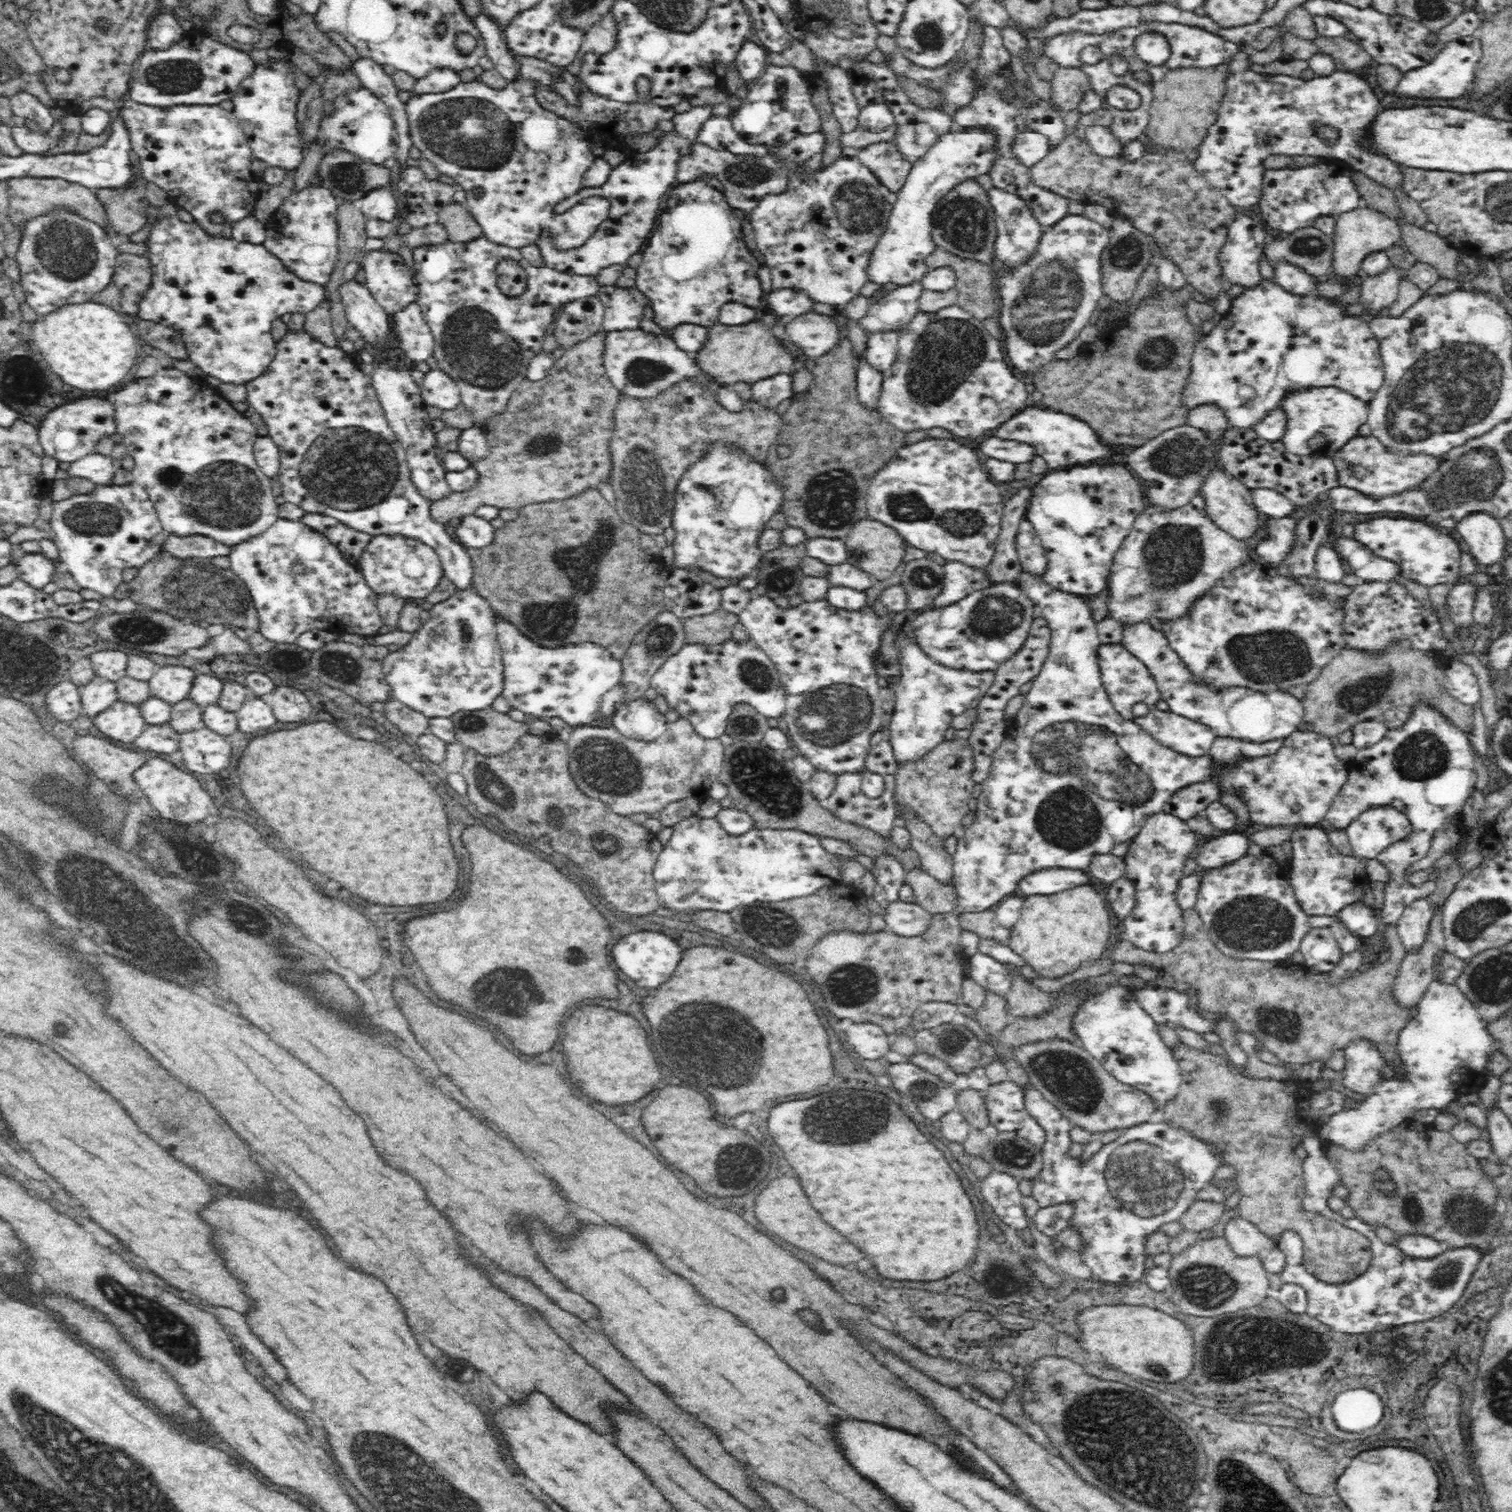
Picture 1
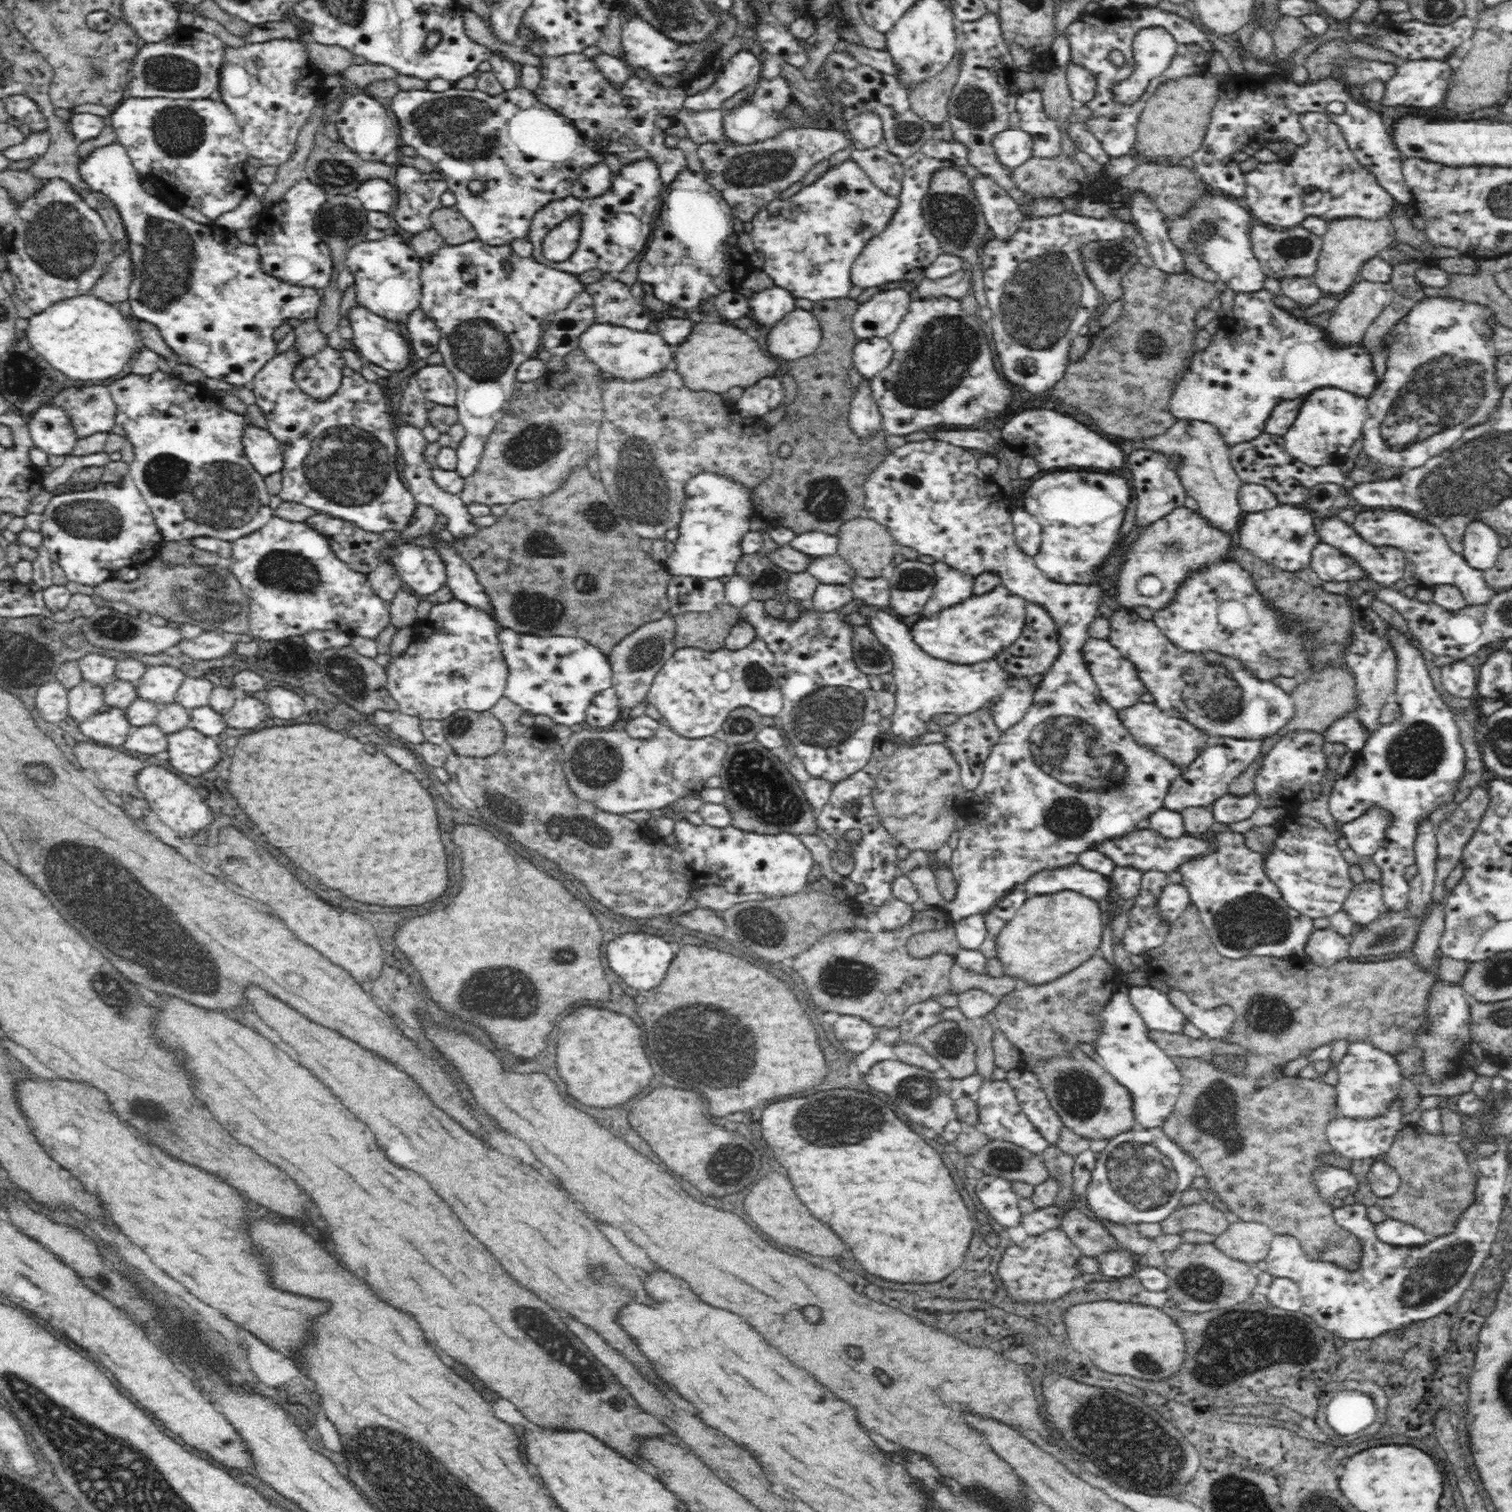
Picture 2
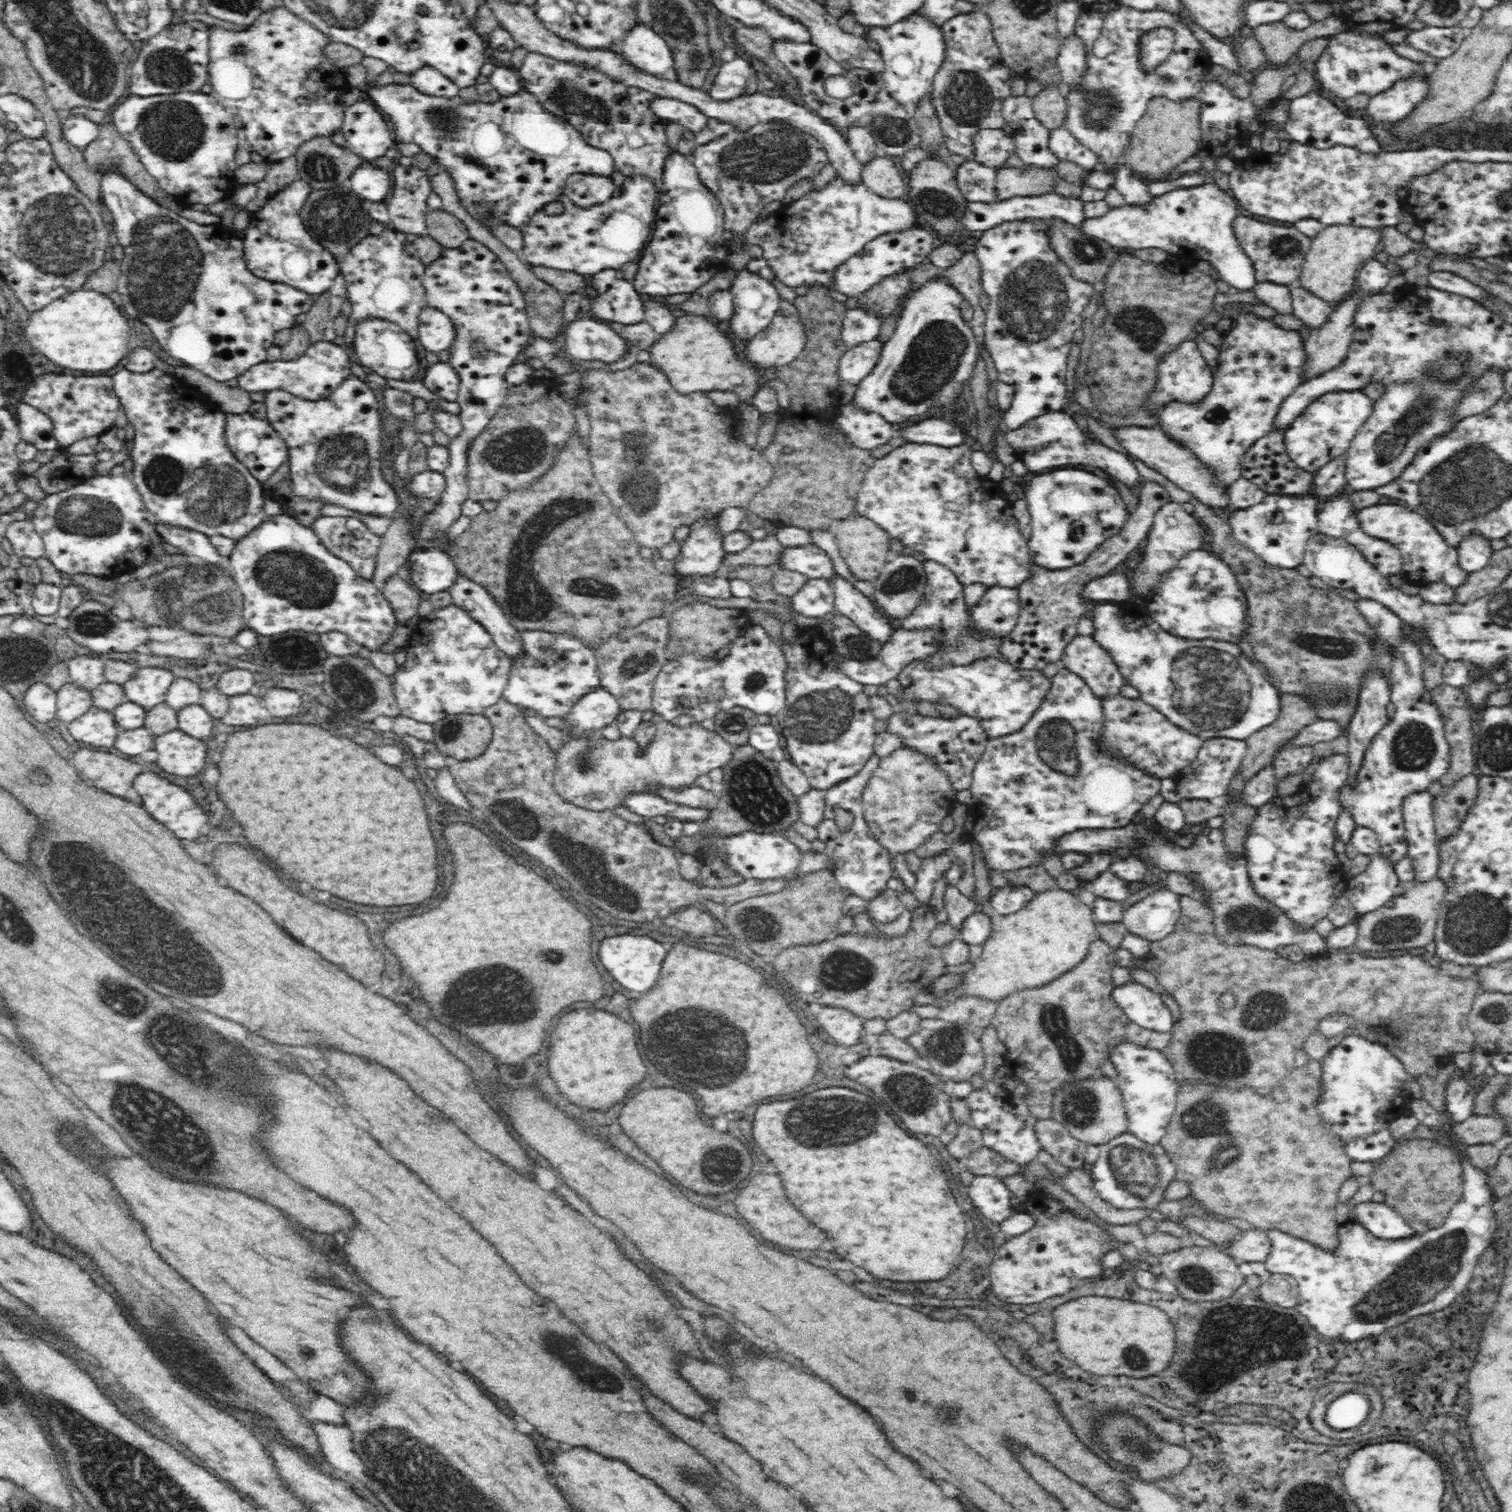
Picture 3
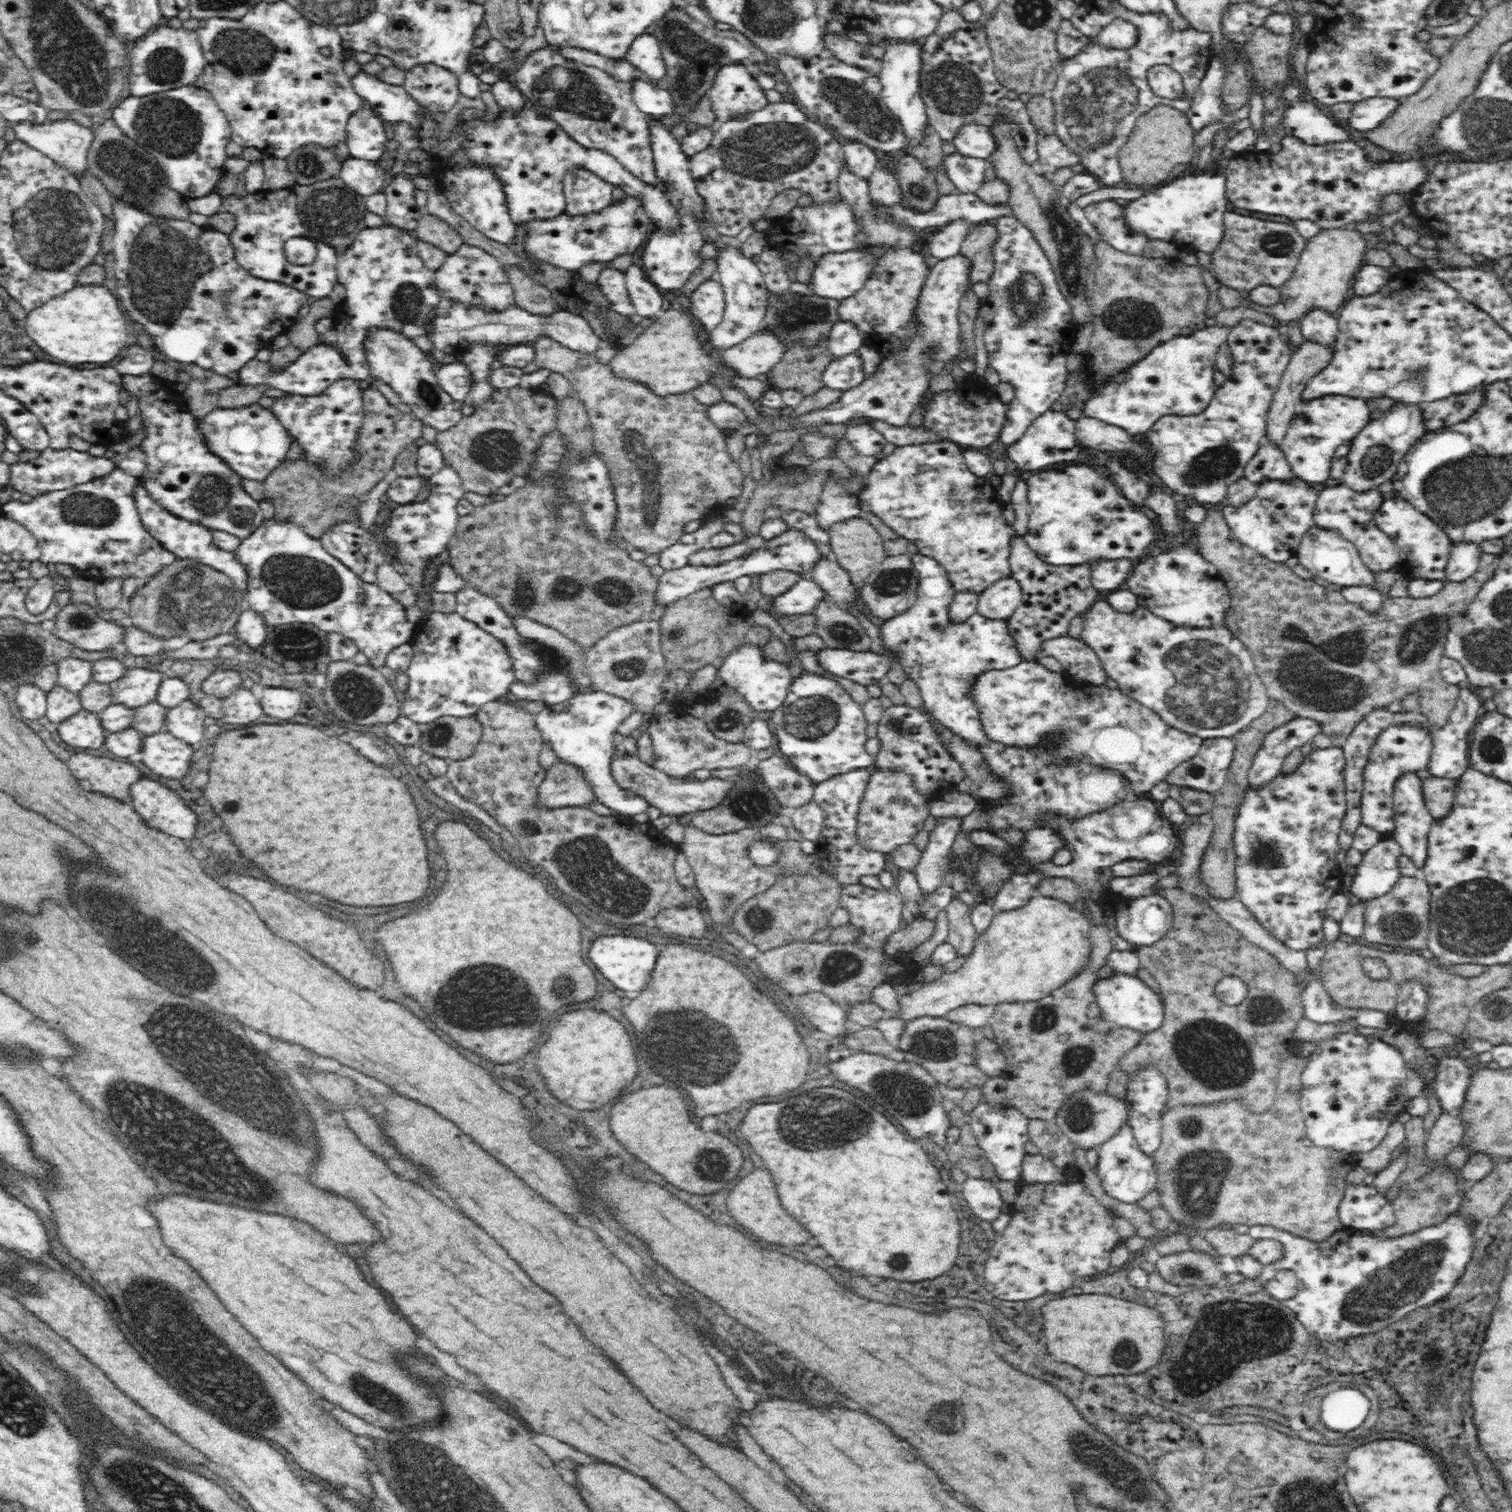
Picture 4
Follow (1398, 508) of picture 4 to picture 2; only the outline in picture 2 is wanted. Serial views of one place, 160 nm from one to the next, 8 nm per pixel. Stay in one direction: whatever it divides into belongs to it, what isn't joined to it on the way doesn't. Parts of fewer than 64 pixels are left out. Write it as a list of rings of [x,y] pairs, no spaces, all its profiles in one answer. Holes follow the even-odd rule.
[[[1362,512],[1356,516],[1356,522],[1350,524],[1355,531],[1372,546],[1394,547],[1401,550],[1405,558],[1405,574],[1403,579],[1408,585],[1439,586],[1452,585],[1458,587],[1469,606],[1483,607],[1494,598],[1497,590],[1484,579],[1482,571],[1468,565],[1462,555],[1448,547],[1443,532],[1430,522],[1416,520],[1402,512]]]

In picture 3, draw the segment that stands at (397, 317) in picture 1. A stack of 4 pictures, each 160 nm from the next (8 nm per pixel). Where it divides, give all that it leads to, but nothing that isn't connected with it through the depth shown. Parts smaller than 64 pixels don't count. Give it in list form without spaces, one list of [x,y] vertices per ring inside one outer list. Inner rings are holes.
[[[426,306],[418,318],[416,343],[428,352],[448,351],[452,346],[454,328],[448,316]]]

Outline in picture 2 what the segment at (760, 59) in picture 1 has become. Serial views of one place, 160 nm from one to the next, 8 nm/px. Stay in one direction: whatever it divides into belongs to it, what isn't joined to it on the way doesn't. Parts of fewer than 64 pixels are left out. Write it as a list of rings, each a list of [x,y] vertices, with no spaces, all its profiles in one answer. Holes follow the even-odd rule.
[[[744,48],[723,64],[709,90],[687,96],[683,109],[688,112],[704,112],[723,108],[722,103],[737,92],[754,87],[761,78],[760,74],[762,74],[760,60]]]

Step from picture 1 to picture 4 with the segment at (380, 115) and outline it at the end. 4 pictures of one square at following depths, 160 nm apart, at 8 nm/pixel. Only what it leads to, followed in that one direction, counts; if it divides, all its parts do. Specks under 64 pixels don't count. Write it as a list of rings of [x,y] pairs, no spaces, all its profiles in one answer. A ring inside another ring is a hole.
[[[364,105],[347,122],[345,142],[350,156],[370,162],[379,161],[390,139],[387,126],[371,107]]]

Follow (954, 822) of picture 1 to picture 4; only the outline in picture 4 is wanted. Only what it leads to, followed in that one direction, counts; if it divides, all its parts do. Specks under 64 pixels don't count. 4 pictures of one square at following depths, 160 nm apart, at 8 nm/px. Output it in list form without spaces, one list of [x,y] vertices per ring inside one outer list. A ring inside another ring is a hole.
[[[876,768],[872,771],[870,780],[857,816],[858,839],[866,849],[888,854],[904,844],[912,844],[914,838],[924,831],[924,822],[932,816],[933,802],[940,799],[938,792],[920,792],[910,774],[902,769]]]

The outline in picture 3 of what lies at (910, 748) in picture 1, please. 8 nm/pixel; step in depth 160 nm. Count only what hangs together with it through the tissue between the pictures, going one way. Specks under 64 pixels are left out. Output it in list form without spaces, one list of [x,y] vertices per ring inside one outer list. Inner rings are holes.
[[[838,574],[832,580],[836,593],[834,600],[836,611],[853,620],[864,632],[867,632],[878,643],[888,644],[896,628],[884,618],[866,595],[856,589],[852,583],[840,578]],[[980,657],[970,664],[934,667],[928,660],[911,660],[897,674],[903,702],[916,707],[920,703],[952,707],[960,715],[980,720],[989,738],[1008,735],[1022,728],[1040,706],[1050,678],[1040,670],[1022,670],[998,657]]]

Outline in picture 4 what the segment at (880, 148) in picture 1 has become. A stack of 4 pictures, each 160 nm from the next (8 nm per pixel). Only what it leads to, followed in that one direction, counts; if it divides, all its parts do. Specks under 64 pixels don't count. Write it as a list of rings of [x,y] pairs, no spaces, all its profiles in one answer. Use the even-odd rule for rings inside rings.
[[[876,167],[866,179],[872,200],[888,206],[904,202],[898,177],[888,168]]]

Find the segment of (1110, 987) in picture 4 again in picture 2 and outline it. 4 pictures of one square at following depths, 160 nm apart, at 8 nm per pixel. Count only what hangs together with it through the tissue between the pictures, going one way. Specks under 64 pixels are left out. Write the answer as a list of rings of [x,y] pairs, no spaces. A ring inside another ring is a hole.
[[[1148,986],[1130,987],[1129,997],[1148,1028],[1172,1034],[1184,1032],[1188,1018],[1170,1003],[1168,993]]]

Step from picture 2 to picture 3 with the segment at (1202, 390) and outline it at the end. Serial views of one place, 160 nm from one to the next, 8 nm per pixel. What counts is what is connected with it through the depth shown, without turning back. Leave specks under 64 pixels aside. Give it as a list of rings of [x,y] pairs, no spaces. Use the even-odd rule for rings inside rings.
[[[1250,312],[1236,313],[1232,320],[1233,327],[1223,335],[1224,340],[1218,350],[1218,365],[1211,369],[1211,389],[1204,398],[1193,403],[1173,400],[1159,410],[1159,428],[1168,433],[1168,437],[1188,445],[1200,460],[1215,468],[1220,480],[1228,486],[1241,476],[1240,455],[1256,440],[1274,430],[1274,420],[1280,403],[1311,378],[1307,372],[1307,349],[1300,332],[1281,328],[1274,321],[1264,320]]]

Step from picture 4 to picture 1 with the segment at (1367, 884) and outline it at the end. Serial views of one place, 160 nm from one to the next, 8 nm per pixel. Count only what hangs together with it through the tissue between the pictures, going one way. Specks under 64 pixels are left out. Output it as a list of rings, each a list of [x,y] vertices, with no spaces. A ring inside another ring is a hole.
[[[1360,902],[1340,910],[1334,916],[1334,919],[1354,936],[1358,936],[1360,939],[1369,938],[1373,940],[1372,936],[1378,930],[1378,915],[1379,913],[1376,910],[1373,910],[1364,902]]]

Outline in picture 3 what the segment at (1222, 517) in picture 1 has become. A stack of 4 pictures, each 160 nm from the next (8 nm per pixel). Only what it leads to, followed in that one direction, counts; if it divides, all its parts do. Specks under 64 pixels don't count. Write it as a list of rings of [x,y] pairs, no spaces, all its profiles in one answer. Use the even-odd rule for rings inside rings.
[[[1127,427],[1112,430],[1112,434],[1128,454],[1137,457],[1150,468],[1157,470],[1182,490],[1190,492],[1194,498],[1200,500],[1200,504],[1204,504],[1212,510],[1225,510],[1224,512],[1230,506],[1229,486],[1220,480],[1219,473],[1216,472],[1215,468],[1200,460],[1200,457],[1188,445],[1168,437],[1168,433],[1163,429],[1159,427],[1154,429]]]

